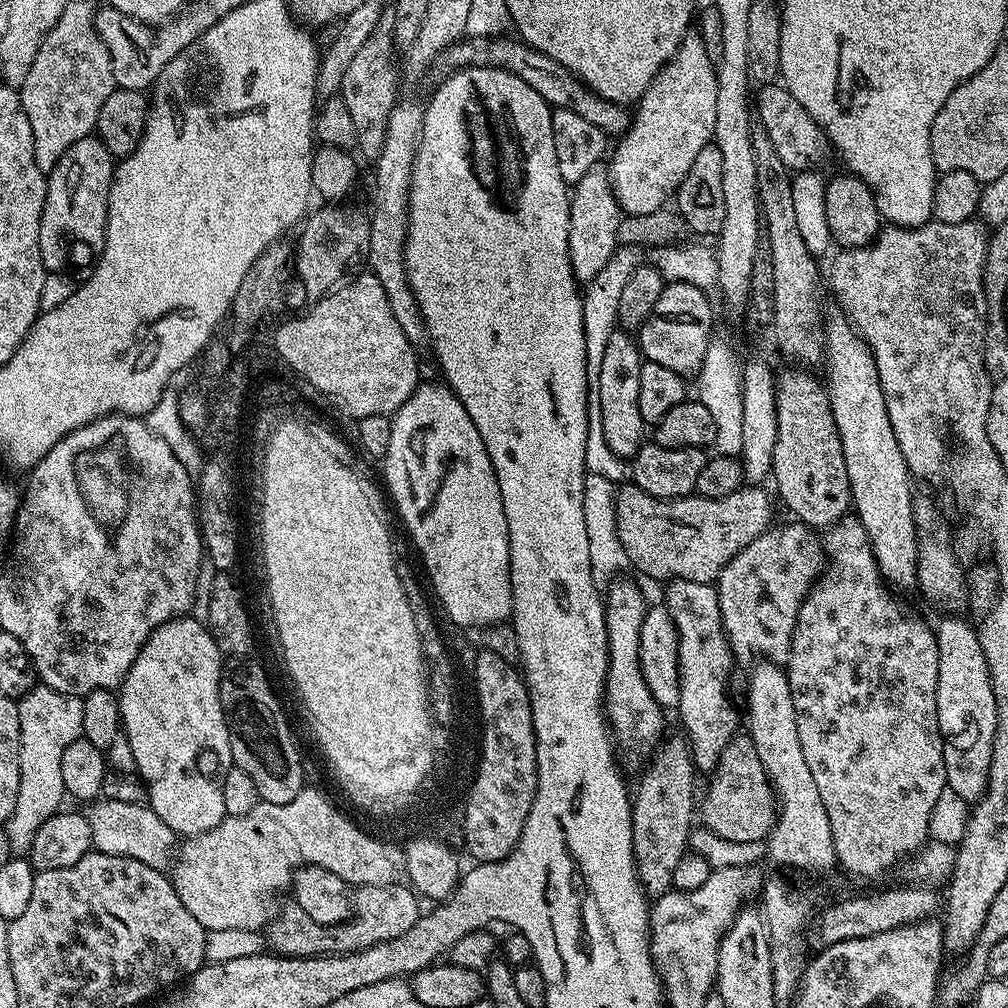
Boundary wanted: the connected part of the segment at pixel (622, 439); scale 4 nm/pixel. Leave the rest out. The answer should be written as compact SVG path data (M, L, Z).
M624 330L614 331L603 354L596 391L601 404L602 434L605 435L610 450L621 458L635 456L640 445L646 440L646 425L638 410L638 374L641 363L637 337Z

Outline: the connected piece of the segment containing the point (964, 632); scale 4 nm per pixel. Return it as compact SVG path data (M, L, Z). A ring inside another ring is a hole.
M944 616L940 625L935 625L938 642L938 724L940 736L944 740L944 761L946 762L947 788L954 790L958 798L975 802L984 795L990 774L990 760L994 750L994 734L998 726L998 706L994 702L994 686L990 678L990 670L986 662L986 654L982 650L979 631L972 628L960 616Z

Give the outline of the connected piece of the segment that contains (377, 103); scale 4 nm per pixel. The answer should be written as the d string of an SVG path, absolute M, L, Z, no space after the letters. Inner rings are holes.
M381 22L374 26L374 32L370 38L362 45L362 50L354 54L354 62L350 62L346 74L342 77L338 95L346 102L346 110L350 110L350 119L354 121L354 130L356 131L356 148L359 155L365 156L368 162L375 161L379 156L384 145L384 131L390 118L390 110L398 101L398 91L396 92L396 76L398 80L398 68L392 65L392 52L394 45L392 42L392 25L388 22Z

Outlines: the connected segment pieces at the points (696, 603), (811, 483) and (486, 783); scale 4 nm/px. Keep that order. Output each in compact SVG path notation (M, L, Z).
M673 580L667 585L663 603L676 624L679 635L680 706L678 715L684 723L682 729L691 749L692 760L701 773L716 771L720 755L742 724L742 716L736 713L728 701L728 683L732 680L734 657L724 629L718 606L718 594L712 584Z
M811 371L784 372L775 377L777 442L774 444L771 479L793 512L809 529L827 530L849 515L852 491L842 454L842 438L834 422L828 390L811 376Z
M487 650L477 655L479 673L476 696L479 698L479 719L482 721L480 744L484 754L478 768L477 781L467 793L468 805L464 808L462 840L468 843L468 852L473 861L487 862L505 860L520 841L524 824L536 798L536 735L532 729L532 703L528 700L528 685L523 675L513 665L507 664L498 654Z

